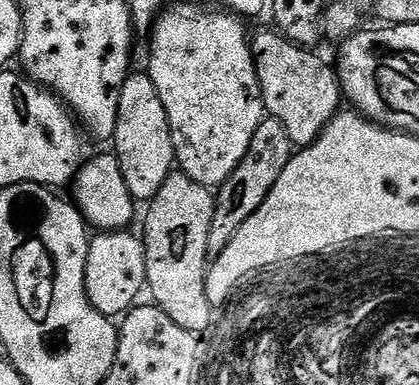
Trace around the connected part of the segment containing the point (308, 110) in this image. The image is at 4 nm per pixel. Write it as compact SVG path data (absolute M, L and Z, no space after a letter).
M271 27L261 30L256 37L254 34L249 44L255 57L266 116L280 121L292 146L312 145L341 109L341 90L336 70L332 66L330 69L315 51L294 45L288 37Z

